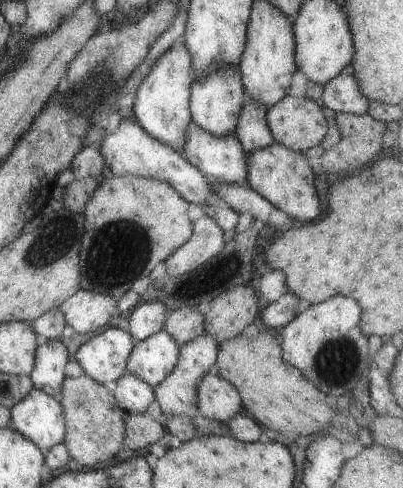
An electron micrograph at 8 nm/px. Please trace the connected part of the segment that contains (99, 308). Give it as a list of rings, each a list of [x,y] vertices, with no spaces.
[[[80,290],[58,309],[63,313],[67,326],[72,327],[75,333],[86,334],[109,324],[117,303],[118,300],[111,295]]]

